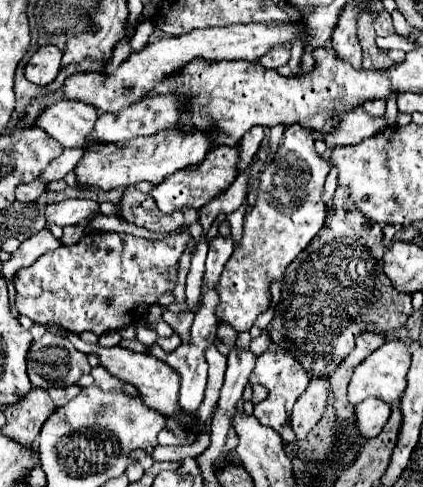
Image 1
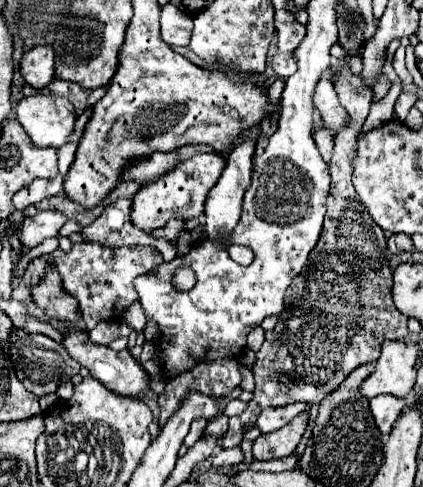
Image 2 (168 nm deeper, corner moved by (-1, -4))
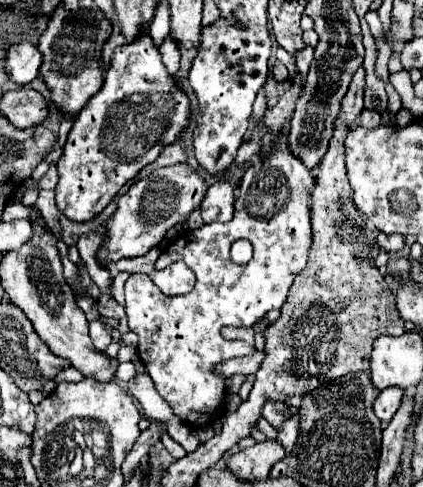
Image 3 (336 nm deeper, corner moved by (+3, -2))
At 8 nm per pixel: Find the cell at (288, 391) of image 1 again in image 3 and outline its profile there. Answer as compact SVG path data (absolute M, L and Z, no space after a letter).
M265 403L261 415L263 415L273 427L279 429L279 427L283 425L283 421L285 421L285 417L283 417L283 409L285 409L285 403Z

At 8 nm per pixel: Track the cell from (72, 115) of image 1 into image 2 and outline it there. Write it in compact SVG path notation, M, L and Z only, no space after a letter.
M31 95L17 105L17 119L37 147L63 147L75 129L75 109L65 97Z

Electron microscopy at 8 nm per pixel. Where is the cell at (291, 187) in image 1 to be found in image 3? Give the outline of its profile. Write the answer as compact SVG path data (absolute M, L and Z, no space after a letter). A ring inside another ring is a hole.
M287 135L279 137L279 149L275 149L275 153L271 153L269 157L257 157L257 163L253 163L245 171L239 185L239 197L235 199L235 213L231 221L213 223L213 227L203 225L201 229L181 233L155 261L155 269L165 269L175 261L183 261L197 277L197 283L191 293L169 297L161 293L161 289L151 281L149 275L143 273L131 275L125 283L125 315L129 331L137 333L139 337L137 355L143 361L147 373L151 375L155 389L171 405L173 413L181 419L183 425L189 423L199 429L223 417L225 377L217 375L215 367L227 359L255 353L255 347L245 341L223 339L221 329L225 325L251 327L261 315L281 307L287 299L295 275L307 263L311 247L311 191L315 181L311 171L305 169L301 161L295 161L295 157L291 157L291 151L287 149L285 141ZM237 239L247 239L253 245L253 259L245 265L237 265L229 257L229 249Z

